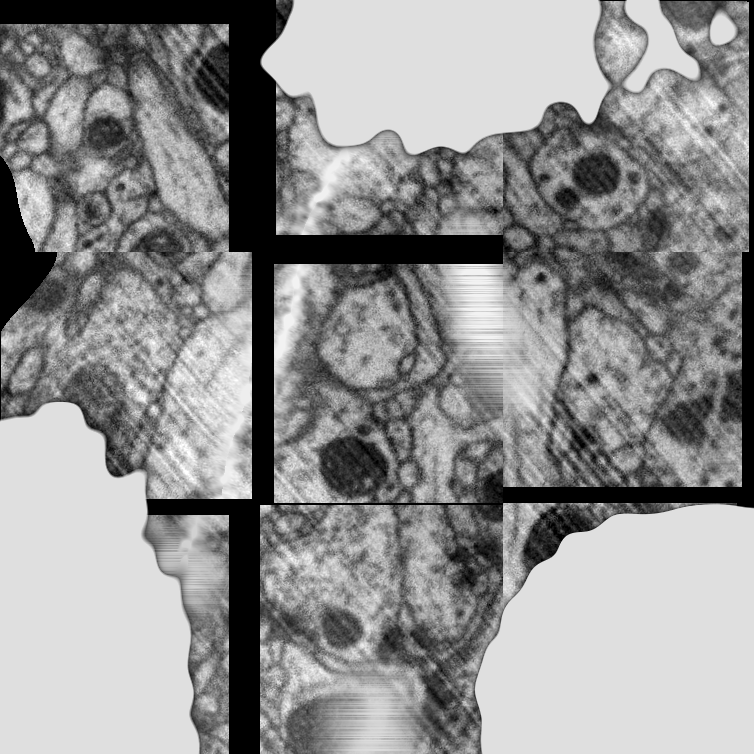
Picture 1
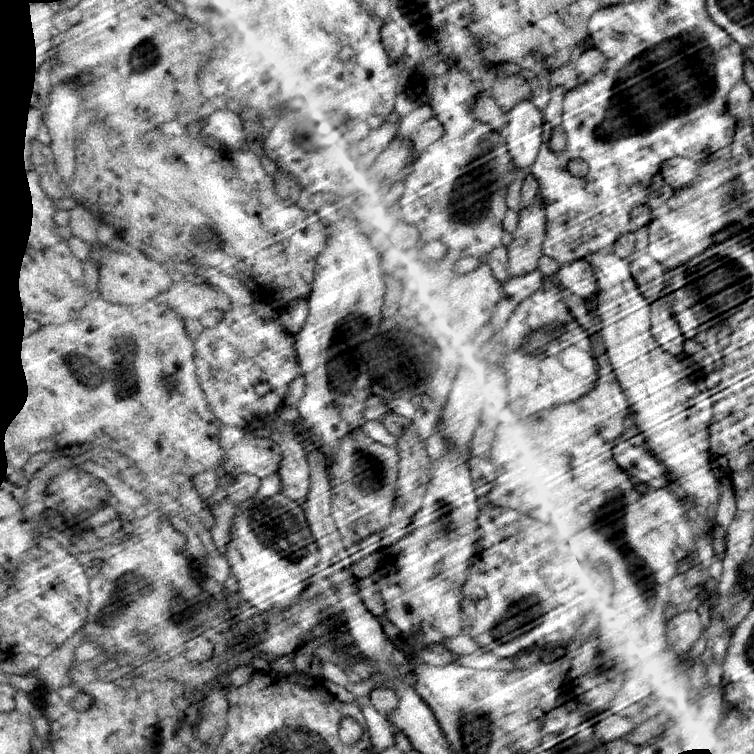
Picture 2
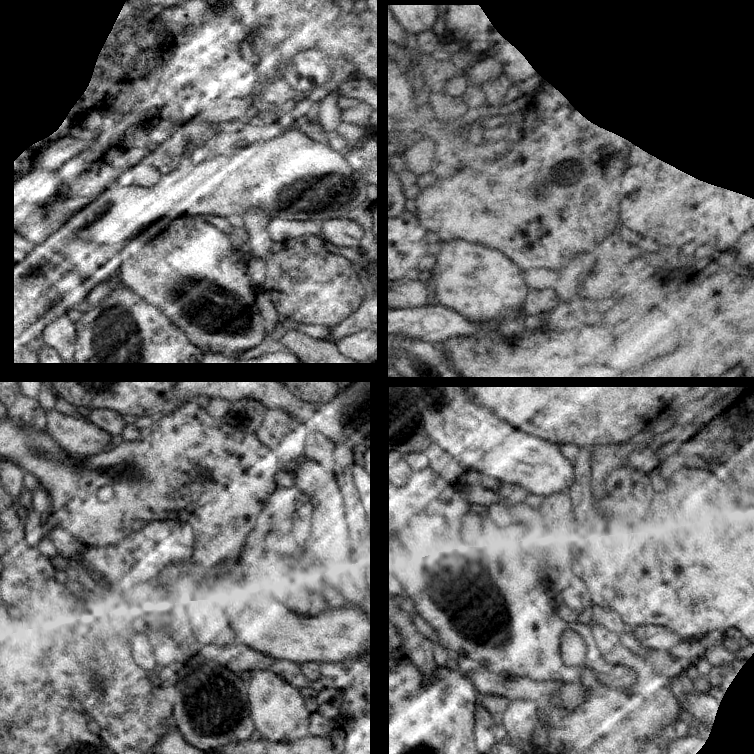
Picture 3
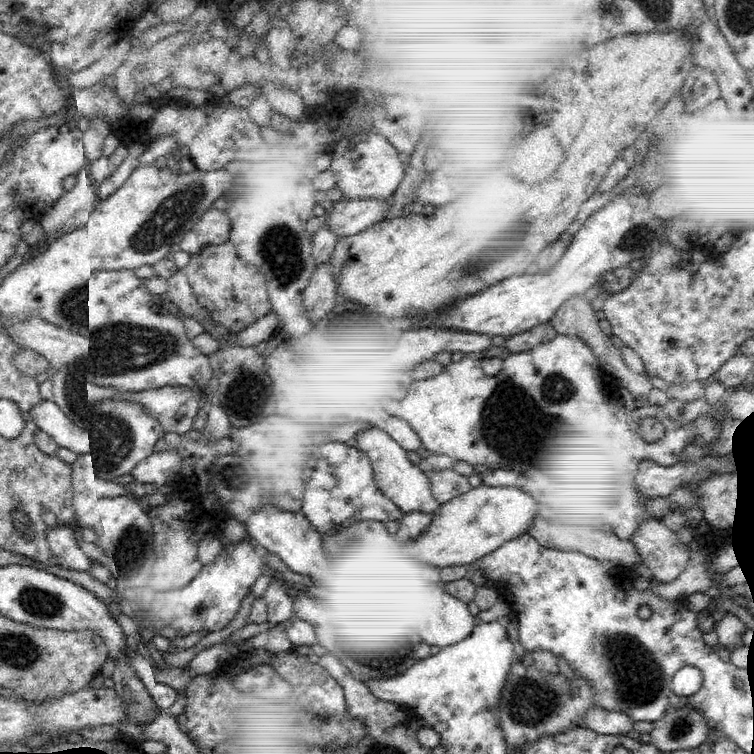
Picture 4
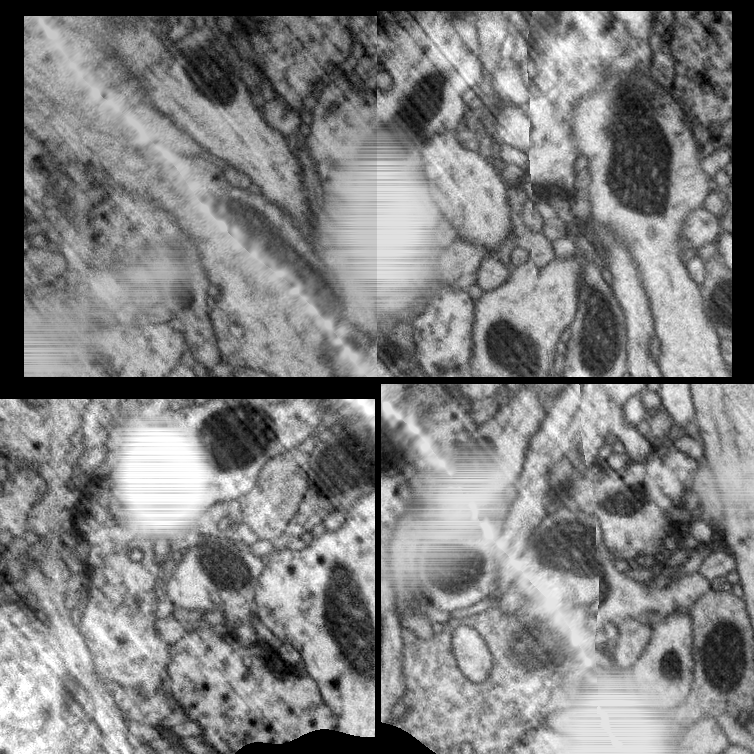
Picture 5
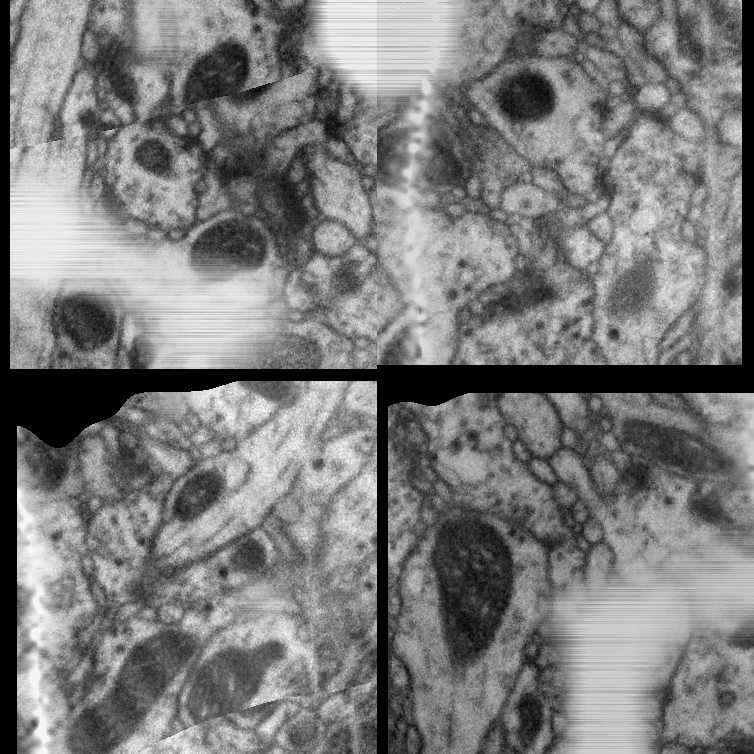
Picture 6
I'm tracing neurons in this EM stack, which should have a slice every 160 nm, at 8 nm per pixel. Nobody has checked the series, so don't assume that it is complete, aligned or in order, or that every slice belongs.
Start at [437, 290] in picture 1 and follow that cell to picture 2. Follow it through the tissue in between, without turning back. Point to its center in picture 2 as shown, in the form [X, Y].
[528, 245]

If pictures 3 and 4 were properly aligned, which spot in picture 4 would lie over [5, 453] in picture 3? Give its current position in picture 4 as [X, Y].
[51, 506]

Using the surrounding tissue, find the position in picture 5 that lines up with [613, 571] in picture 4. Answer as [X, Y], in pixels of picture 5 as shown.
[504, 72]

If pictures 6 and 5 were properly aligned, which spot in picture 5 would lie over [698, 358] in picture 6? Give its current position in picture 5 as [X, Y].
[74, 707]

